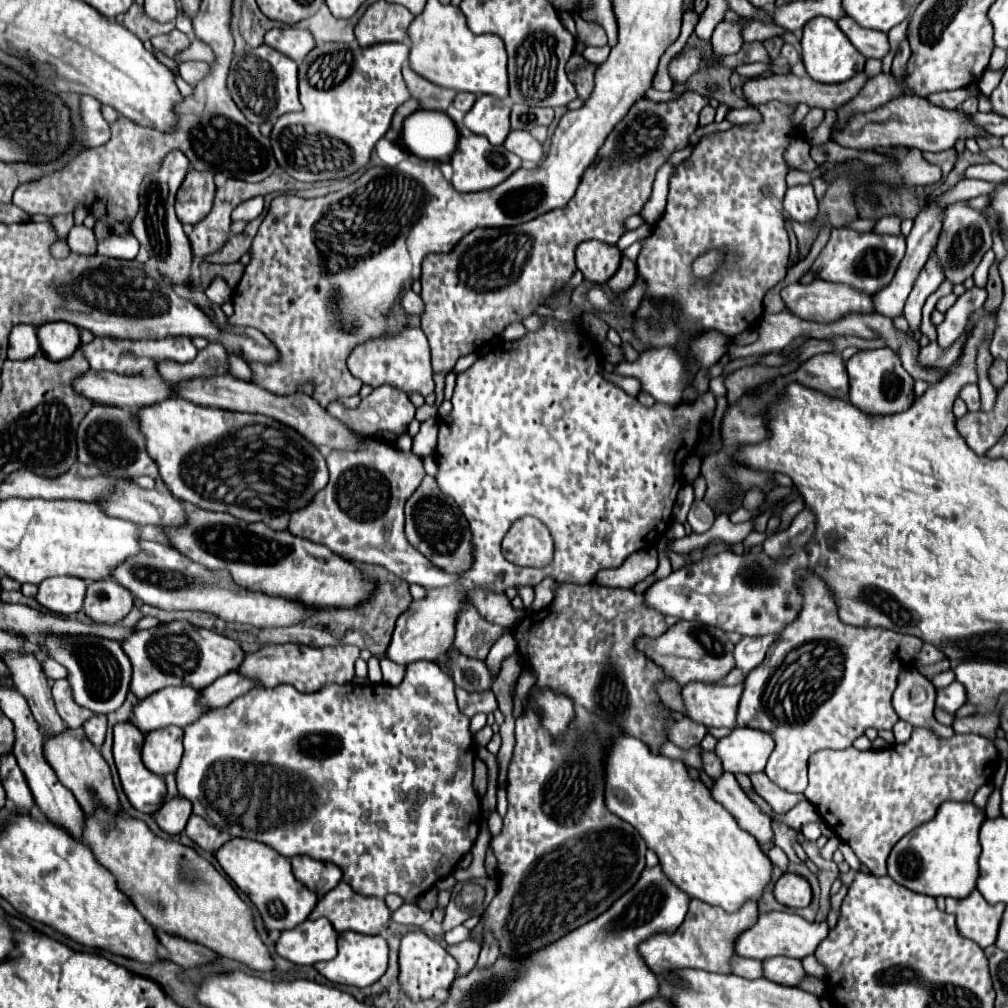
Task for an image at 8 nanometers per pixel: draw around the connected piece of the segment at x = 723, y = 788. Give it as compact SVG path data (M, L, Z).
M723 773L713 781L711 795L715 801L719 801L725 809L733 813L737 823L749 831L759 843L773 841L773 829L771 829L771 817L761 813L757 805L743 793L741 785L737 783L733 773Z

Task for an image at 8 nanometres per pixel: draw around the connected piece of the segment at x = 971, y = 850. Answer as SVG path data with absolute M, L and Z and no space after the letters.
M943 803L937 815L899 839L887 859L889 877L915 893L931 897L969 897L977 889L979 879L979 829L985 821L985 811L973 803Z

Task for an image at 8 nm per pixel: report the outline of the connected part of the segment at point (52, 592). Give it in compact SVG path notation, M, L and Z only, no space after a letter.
M49 577L37 587L35 599L53 613L71 615L81 611L87 583L77 577Z

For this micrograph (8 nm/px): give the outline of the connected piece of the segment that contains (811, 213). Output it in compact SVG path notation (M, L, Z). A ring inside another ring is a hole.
M813 185L789 187L783 199L783 207L791 219L799 223L809 223L817 215L817 197Z

